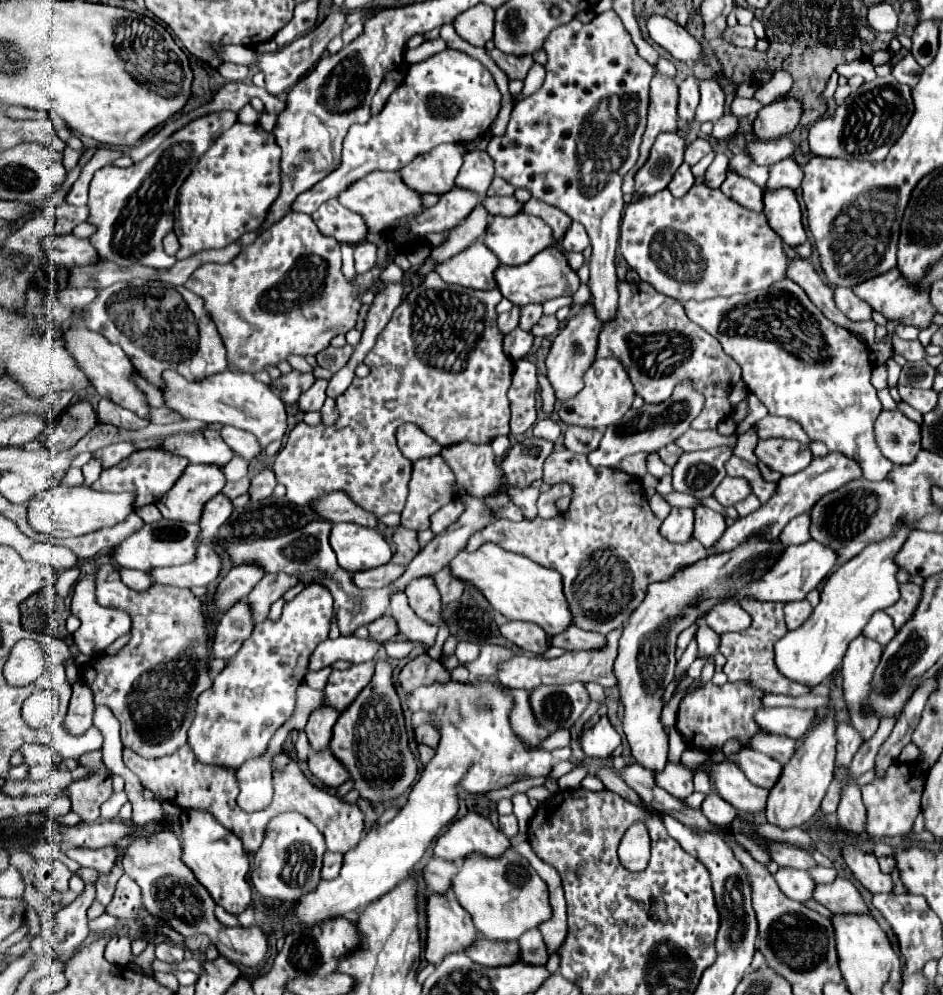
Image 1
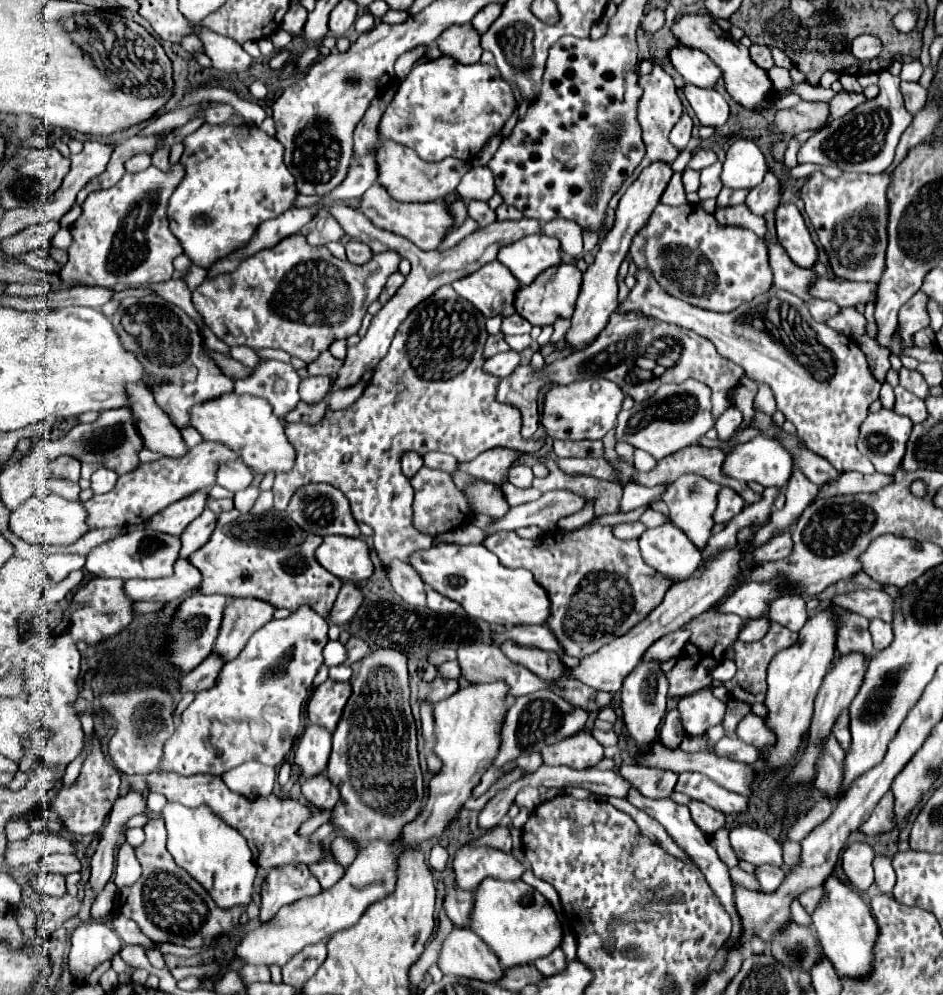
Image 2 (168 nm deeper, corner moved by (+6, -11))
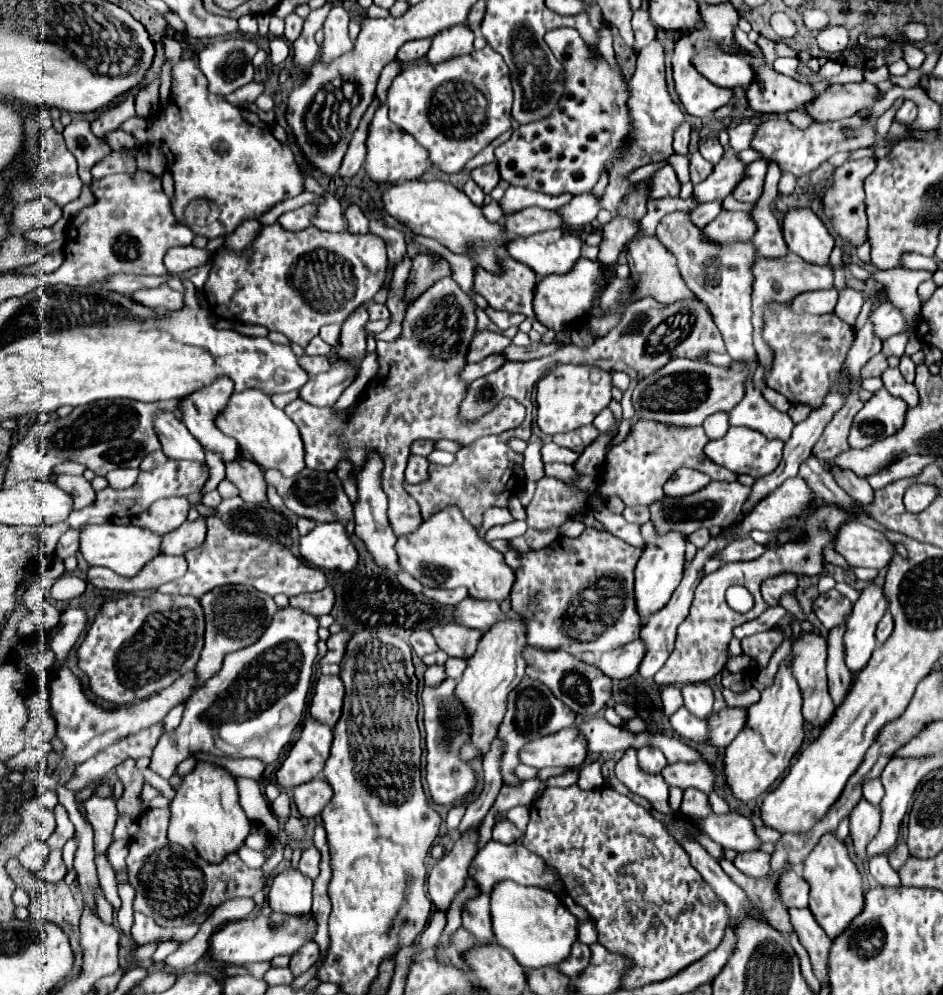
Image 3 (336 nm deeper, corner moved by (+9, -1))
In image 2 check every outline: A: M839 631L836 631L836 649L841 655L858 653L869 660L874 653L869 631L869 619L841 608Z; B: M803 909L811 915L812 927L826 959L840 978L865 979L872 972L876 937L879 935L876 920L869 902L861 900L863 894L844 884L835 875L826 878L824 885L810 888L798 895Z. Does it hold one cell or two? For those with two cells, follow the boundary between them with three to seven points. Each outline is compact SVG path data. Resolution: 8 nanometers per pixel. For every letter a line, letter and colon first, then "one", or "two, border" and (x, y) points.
A: one
B: two, border (824, 885), (824, 896), (811, 915)

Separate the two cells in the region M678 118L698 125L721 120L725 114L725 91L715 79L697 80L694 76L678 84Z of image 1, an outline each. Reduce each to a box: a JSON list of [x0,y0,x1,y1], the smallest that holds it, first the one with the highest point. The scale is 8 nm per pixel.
[[678,76,700,124],[695,78,725,125]]

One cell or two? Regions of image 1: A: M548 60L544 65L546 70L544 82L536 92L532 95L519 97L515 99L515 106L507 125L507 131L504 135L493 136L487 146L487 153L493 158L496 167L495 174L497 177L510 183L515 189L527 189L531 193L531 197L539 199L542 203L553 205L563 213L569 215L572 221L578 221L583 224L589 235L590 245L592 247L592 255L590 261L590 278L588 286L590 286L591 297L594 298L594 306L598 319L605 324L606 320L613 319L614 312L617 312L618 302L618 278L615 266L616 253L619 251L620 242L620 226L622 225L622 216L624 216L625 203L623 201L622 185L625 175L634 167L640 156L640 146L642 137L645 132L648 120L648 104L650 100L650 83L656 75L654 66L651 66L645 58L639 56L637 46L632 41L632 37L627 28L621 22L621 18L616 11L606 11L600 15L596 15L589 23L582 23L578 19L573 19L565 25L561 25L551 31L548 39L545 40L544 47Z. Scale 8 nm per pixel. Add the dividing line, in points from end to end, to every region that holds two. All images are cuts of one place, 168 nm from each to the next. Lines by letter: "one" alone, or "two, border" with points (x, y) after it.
A: one

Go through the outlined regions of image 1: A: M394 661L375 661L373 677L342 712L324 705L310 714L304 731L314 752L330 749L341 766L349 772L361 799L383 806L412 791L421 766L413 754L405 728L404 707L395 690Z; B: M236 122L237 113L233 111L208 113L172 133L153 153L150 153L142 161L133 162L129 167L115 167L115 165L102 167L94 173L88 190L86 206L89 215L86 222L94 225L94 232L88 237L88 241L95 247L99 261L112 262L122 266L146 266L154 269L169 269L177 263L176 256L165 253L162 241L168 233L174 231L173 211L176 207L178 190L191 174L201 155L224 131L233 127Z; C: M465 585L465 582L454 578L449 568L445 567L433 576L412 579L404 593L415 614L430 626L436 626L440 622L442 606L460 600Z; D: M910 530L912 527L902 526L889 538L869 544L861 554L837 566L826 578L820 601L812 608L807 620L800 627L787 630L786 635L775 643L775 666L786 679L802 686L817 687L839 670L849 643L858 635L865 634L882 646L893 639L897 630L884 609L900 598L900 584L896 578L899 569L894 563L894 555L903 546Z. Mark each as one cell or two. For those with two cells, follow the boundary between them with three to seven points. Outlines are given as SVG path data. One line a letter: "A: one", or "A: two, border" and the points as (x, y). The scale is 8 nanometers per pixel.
A: two, border (340, 712), (332, 727), (329, 748)
B: one
C: two, border (433, 576), (434, 585), (443, 604)
D: two, border (883, 610), (879, 609), (871, 617), (862, 628), (862, 633)

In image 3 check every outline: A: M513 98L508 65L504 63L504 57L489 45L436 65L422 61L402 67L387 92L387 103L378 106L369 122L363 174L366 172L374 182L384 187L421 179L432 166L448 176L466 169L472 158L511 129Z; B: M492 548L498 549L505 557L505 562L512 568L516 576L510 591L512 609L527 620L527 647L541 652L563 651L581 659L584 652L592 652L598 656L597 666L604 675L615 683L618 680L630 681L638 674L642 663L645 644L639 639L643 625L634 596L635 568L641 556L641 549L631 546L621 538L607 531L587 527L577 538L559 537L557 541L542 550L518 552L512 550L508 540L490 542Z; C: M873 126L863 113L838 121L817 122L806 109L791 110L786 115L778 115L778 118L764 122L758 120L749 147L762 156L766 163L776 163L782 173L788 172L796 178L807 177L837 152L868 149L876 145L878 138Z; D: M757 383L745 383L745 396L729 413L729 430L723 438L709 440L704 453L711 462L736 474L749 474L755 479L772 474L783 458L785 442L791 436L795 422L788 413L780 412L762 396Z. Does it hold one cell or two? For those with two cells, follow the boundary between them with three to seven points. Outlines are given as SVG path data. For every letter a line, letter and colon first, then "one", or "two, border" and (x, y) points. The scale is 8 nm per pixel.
A: two, border (387, 103), (389, 118), (413, 135), (413, 138), (424, 149), (428, 160), (433, 165)
B: two, border (638, 639), (604, 651), (598, 656)
C: two, border (784, 117), (800, 128), (817, 122)
D: two, border (730, 425), (751, 427), (769, 438), (779, 438), (784, 442)

